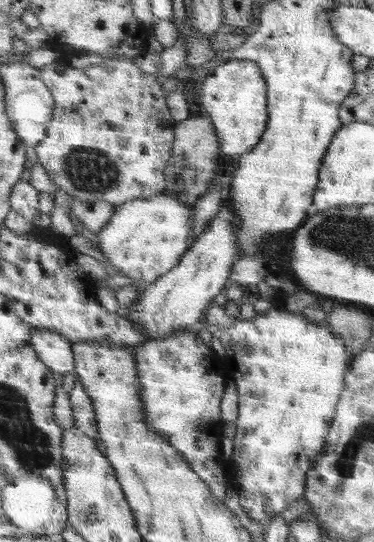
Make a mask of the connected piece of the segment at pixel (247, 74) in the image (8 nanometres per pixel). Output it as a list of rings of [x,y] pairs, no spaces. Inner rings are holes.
[[[233,60],[226,66],[218,67],[215,74],[203,81],[201,99],[205,111],[211,115],[219,131],[220,144],[222,144],[220,148],[224,155],[230,157],[230,161],[233,155],[243,156],[250,153],[263,140],[271,121],[271,103],[267,78],[256,61]]]

